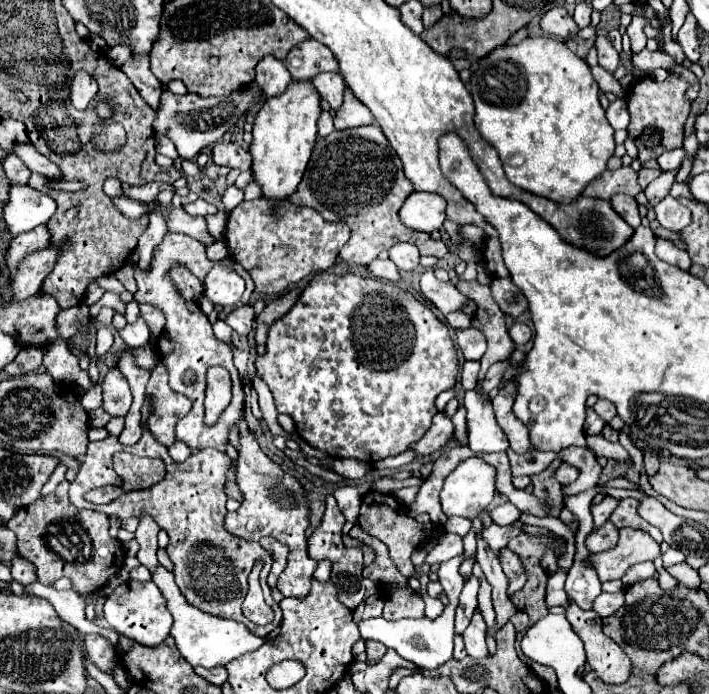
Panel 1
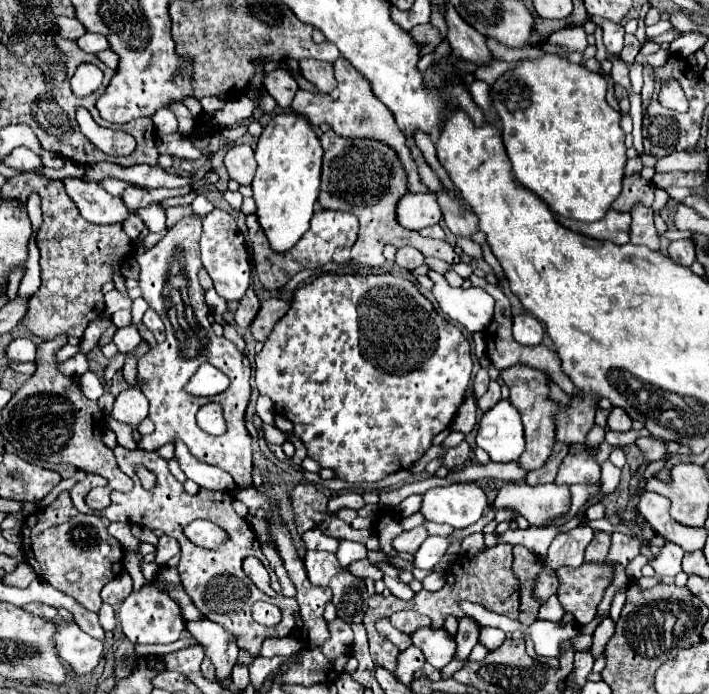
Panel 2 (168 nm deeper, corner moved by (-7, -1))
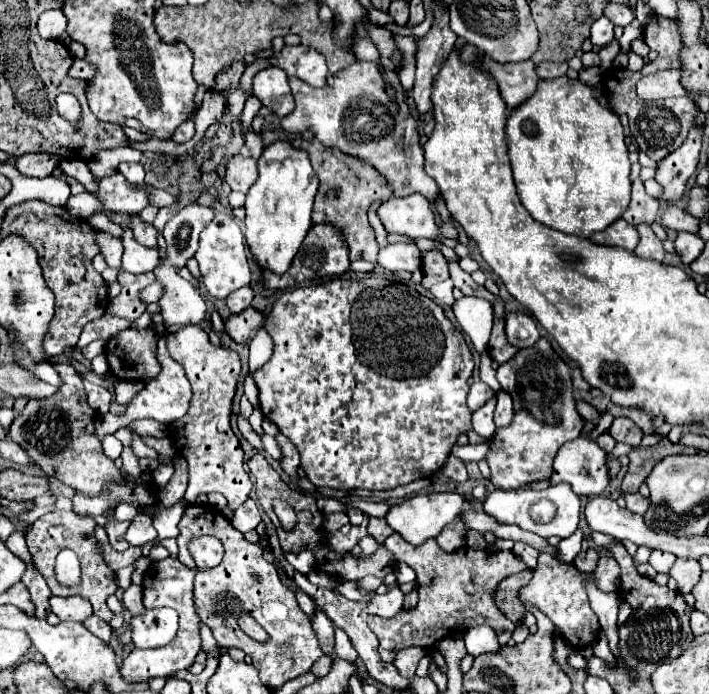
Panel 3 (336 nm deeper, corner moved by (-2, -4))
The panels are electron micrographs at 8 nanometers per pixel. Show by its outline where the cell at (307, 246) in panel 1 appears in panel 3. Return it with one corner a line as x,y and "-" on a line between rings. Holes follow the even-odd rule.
313,224
299,248
299,252
295,254
295,260
291,262
291,268
285,274
275,274
269,272
267,268
261,268
261,276
263,276
263,286
265,288
291,288
297,282
303,280
311,280
311,278
319,278
319,276
333,276
333,274
343,274
349,270
349,248
343,236
343,230
337,228
335,224

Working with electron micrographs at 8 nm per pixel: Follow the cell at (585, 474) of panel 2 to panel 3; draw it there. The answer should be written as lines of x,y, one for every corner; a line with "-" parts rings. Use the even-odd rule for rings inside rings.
577,438
559,448
553,464
551,484
569,482
573,492
597,496
609,484
605,470
605,452
595,440

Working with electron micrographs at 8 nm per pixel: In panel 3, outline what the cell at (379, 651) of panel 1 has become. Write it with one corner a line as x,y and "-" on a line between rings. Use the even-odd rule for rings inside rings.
391,534
383,546
395,556
397,562
409,564
417,572
419,580
419,602
413,610
401,610
393,618
381,618
373,614
369,616
369,628
379,638
379,654
383,662
393,662
395,654
409,646
433,648
441,638
455,632
465,632
477,624
491,626
503,646
509,642
515,624
497,608
495,590
507,574
527,568
511,550
495,552
463,546
449,554
441,550
433,538
413,546
399,534

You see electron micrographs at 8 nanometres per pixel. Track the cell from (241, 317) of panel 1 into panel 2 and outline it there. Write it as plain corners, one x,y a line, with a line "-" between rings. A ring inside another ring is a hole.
250,287
248,293
238,301
238,309
236,309
236,313
234,313
234,315
236,315
236,323
238,323
242,329
248,329
250,323
252,323
252,319
254,319
256,313
258,313
258,309
260,309
260,301
258,301
254,289

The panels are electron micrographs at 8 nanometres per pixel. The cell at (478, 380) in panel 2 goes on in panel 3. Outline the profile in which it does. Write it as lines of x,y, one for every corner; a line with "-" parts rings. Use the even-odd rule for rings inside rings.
475,382
473,386
471,386
471,390
469,390
469,400
467,400
467,404
469,404
469,408
475,412
477,408
481,408
489,398
493,398
495,396
495,392
485,384
485,382

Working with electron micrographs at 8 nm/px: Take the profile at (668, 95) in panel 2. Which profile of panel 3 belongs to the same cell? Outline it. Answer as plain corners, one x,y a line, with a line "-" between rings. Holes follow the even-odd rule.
663,70
655,72
651,76
643,76
637,82
637,96
645,102
655,102
663,98
675,98
675,96
687,96
689,92
681,84
679,70

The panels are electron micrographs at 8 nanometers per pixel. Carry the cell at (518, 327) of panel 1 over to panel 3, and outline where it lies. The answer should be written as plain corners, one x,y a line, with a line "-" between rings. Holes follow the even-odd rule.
509,312
505,322
507,338
515,348
531,348
541,338
535,320
525,312

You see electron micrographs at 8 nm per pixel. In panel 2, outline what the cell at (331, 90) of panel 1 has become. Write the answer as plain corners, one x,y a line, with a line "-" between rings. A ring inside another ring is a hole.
300,59
300,75
314,83
322,93
330,93
336,87
332,63
316,59

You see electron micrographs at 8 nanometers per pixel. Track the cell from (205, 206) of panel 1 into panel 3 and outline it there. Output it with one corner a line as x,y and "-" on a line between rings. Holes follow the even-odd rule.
154,188
153,192
151,192
149,204
159,208
173,206
173,204
177,204
177,196
173,196
173,194
169,194
165,190

